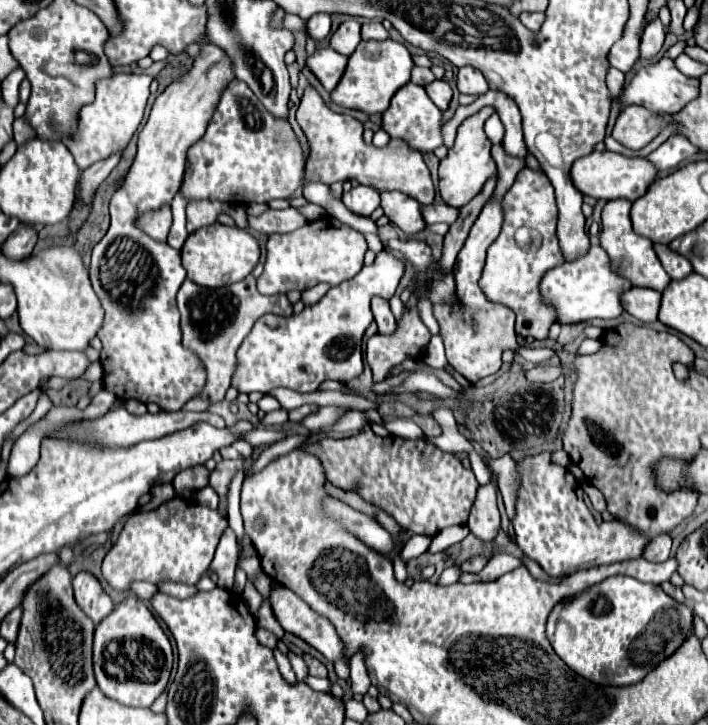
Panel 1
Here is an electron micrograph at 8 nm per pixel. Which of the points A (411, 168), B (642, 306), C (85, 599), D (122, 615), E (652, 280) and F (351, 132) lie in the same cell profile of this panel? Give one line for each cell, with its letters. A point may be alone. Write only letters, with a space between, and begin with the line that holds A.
A F
B
C
D
E

